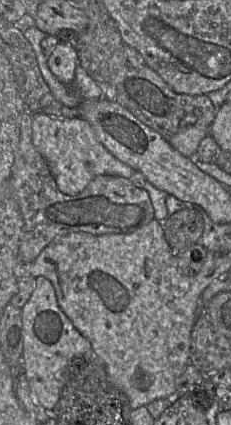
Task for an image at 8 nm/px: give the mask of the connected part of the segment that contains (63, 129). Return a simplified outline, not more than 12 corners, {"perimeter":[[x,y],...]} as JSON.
{"perimeter":[[33,114],[32,142],[59,190],[135,170],[83,118]]}

